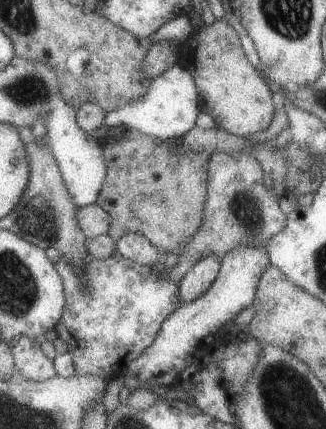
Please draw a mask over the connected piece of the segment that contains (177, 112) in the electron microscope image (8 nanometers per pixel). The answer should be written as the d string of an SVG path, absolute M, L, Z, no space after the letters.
M177 62L150 80L146 93L140 99L134 99L126 107L104 112L102 121L104 126L121 126L136 130L160 141L175 140L188 133L195 126L194 121L200 112L197 89L192 75Z

